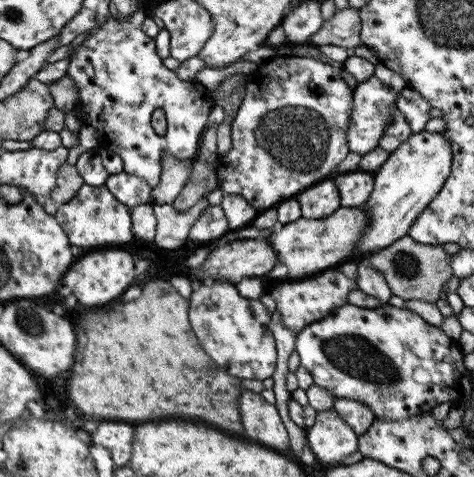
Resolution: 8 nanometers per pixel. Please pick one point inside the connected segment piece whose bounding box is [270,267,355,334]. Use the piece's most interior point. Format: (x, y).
(300, 303)

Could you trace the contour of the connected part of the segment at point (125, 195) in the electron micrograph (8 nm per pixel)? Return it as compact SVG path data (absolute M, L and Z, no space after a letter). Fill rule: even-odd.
M122 172L121 174L108 175L105 180L106 188L128 207L141 204L150 204L152 187L140 177Z

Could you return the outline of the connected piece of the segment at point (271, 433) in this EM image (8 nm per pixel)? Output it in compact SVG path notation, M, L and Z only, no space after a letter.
M242 389L238 399L243 430L254 441L275 451L288 452L290 440L278 409L261 394Z

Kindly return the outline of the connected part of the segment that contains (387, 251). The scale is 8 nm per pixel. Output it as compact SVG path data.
M403 236L396 239L391 246L380 250L378 253L367 258L367 263L384 275L385 281L392 291L392 294L400 296L404 300L423 300L436 304L440 298L442 288L452 278L453 270L451 267L452 255L447 254L440 245L420 244L411 236Z

